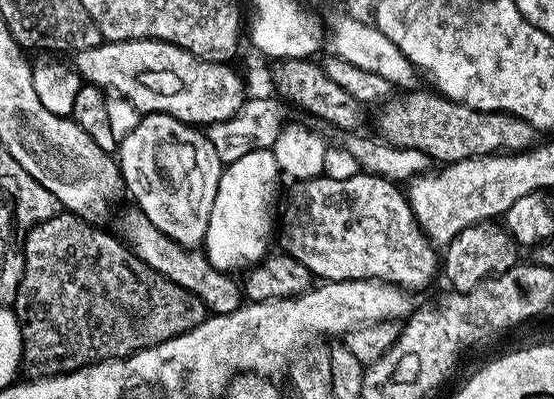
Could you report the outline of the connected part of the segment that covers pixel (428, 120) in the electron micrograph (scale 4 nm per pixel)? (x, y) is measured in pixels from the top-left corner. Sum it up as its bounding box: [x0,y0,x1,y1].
[376,90,538,165]

